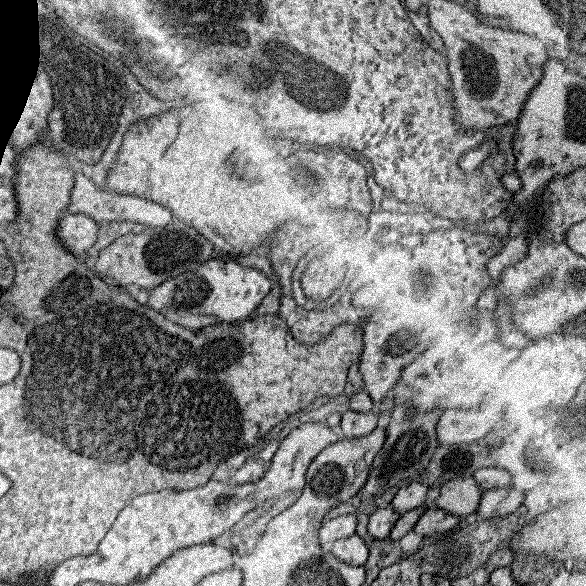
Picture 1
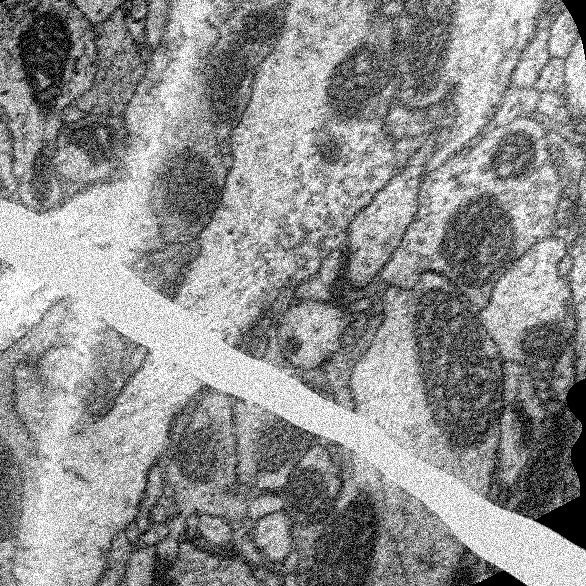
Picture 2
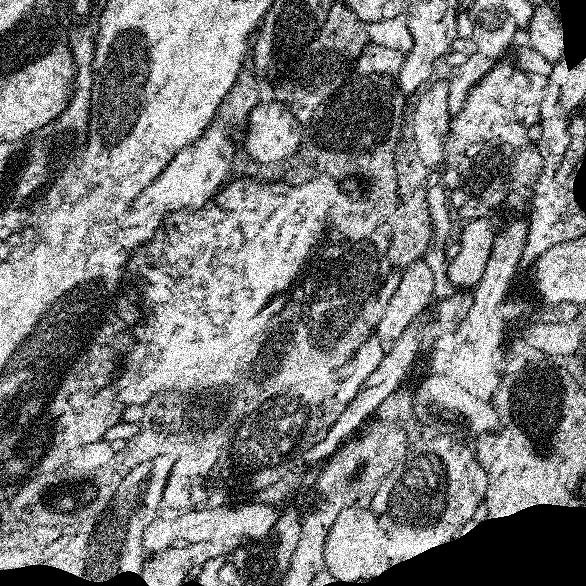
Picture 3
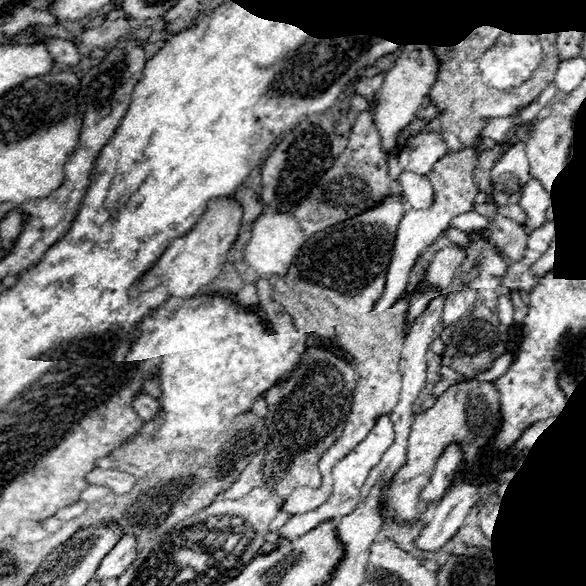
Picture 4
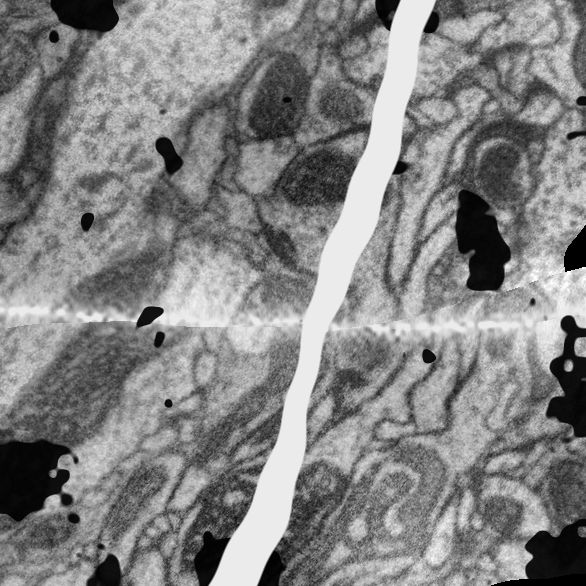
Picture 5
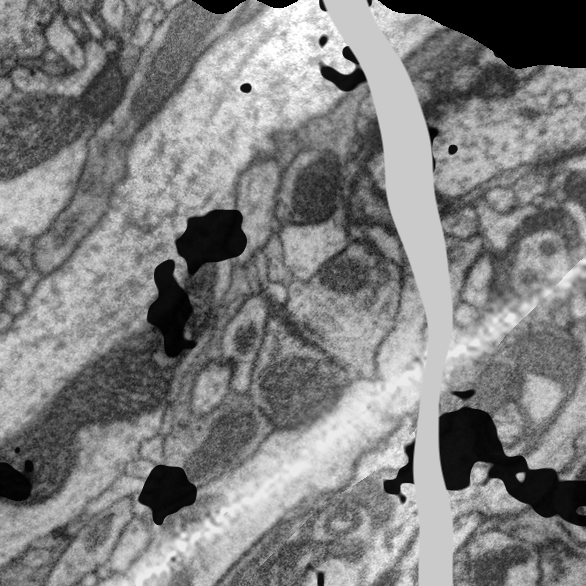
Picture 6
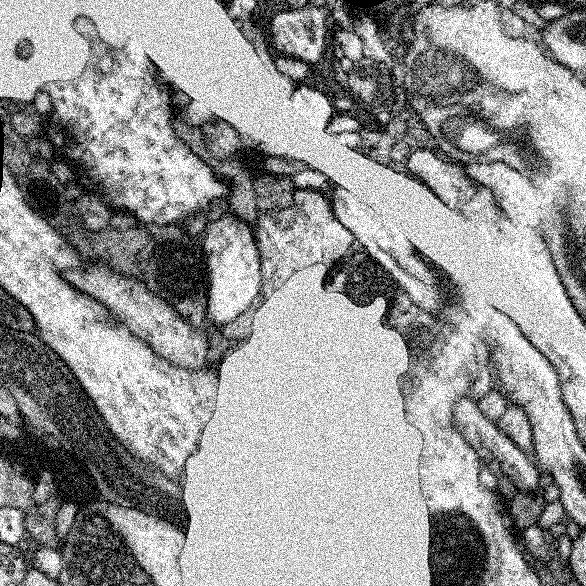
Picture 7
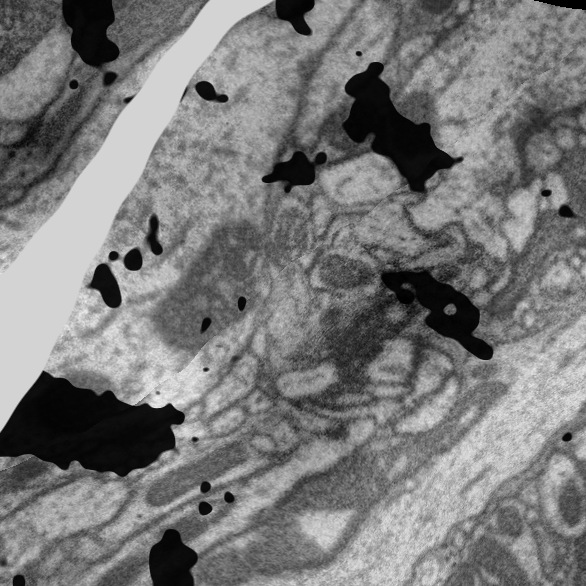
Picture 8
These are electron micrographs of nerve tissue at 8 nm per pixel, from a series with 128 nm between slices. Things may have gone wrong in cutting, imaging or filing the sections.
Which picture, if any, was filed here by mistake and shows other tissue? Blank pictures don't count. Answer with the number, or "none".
1

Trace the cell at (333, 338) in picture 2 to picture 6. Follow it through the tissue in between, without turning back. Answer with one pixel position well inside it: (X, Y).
(305, 248)

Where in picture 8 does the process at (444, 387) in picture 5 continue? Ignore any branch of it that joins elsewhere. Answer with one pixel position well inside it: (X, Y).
(432, 414)

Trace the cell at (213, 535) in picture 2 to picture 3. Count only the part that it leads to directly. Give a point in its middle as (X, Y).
(395, 35)

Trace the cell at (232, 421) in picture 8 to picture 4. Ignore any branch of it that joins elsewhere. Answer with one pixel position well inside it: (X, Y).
(125, 553)

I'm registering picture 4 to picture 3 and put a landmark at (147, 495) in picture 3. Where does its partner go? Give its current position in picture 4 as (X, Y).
(69, 581)

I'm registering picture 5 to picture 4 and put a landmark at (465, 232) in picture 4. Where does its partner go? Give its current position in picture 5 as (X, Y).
(479, 135)

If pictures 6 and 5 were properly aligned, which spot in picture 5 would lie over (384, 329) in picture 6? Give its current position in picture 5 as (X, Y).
(382, 249)

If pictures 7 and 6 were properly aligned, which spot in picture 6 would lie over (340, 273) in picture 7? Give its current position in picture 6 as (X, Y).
(316, 353)

